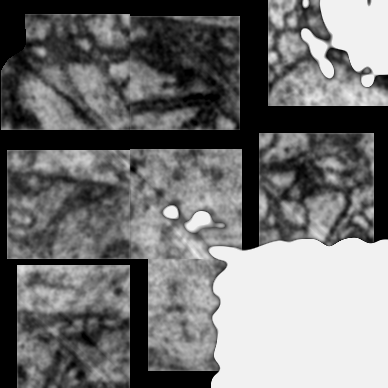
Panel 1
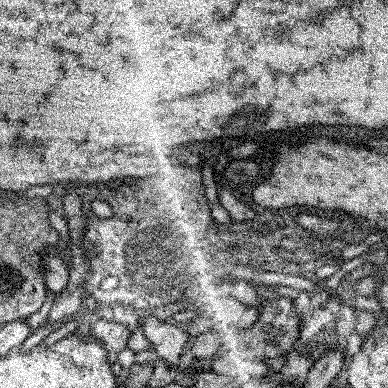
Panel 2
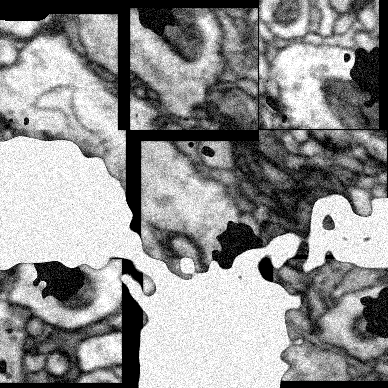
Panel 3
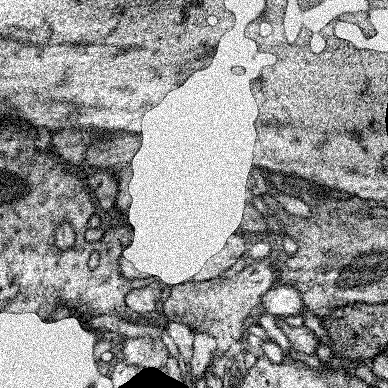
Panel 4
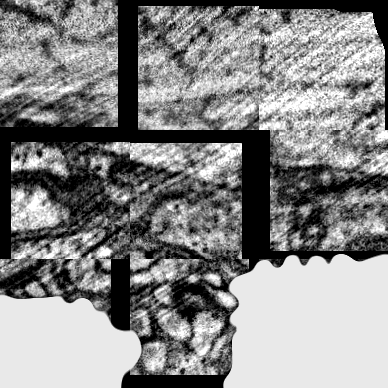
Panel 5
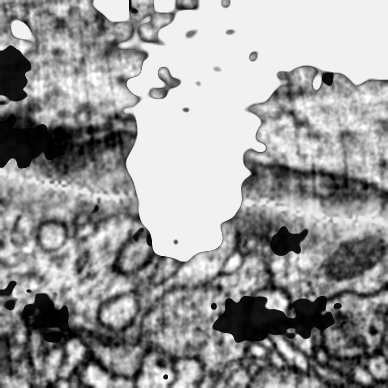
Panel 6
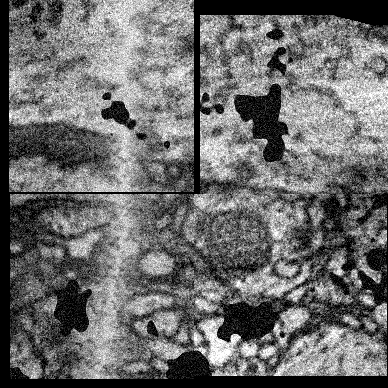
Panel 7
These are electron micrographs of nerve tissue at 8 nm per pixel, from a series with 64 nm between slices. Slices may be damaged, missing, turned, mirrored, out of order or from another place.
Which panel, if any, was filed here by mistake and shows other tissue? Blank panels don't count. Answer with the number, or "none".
3

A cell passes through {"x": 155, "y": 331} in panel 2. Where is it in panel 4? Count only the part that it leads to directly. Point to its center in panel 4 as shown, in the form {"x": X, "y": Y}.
{"x": 204, "y": 347}

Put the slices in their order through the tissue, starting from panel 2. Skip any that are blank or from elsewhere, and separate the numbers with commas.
2, 7, 1, 5, 4, 6

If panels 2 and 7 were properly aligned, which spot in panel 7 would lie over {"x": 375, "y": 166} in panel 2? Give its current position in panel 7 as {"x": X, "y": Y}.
{"x": 15, "y": 165}

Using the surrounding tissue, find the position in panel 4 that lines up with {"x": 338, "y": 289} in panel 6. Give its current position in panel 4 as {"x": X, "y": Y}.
{"x": 349, "y": 297}

